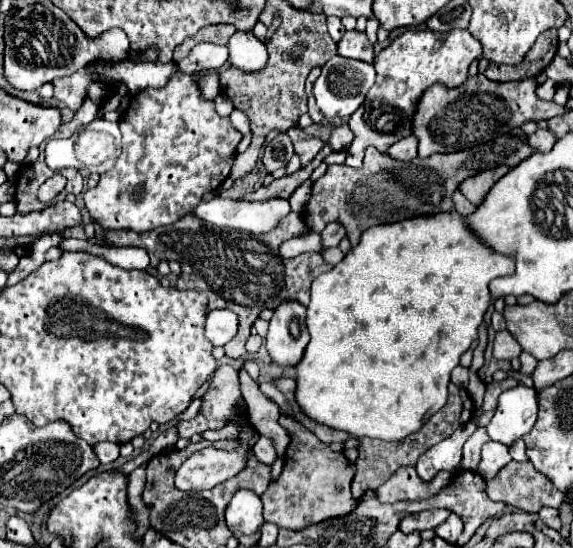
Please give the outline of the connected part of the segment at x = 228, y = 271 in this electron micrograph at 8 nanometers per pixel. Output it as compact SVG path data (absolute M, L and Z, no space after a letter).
M193 213L185 215L173 225L157 227L153 231L137 233L129 229L109 229L105 235L109 245L137 245L147 249L147 253L151 255L151 263L159 263L163 259L179 261L185 269L185 281L195 281L191 285L187 283L183 289L203 289L203 293L209 297L207 311L213 311L215 307L231 309L239 317L239 331L225 345L227 357L233 359L247 353L245 343L249 339L249 331L263 309L277 309L285 301L299 301L307 307L311 281L331 269L331 265L323 261L321 253L303 253L293 259L283 259L279 255L279 245L285 239L305 235L301 213L289 213L289 217L281 221L281 227L267 235L249 235L241 231L213 227L201 223L201 219L197 219Z

